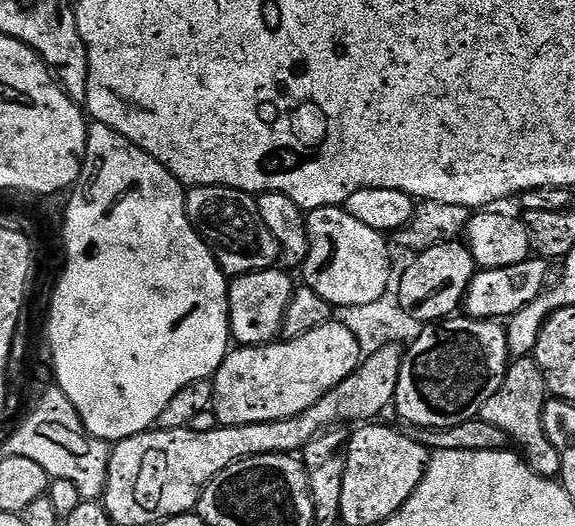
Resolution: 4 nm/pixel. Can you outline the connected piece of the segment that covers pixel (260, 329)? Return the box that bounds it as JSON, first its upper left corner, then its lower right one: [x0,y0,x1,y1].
[230,268,296,346]

